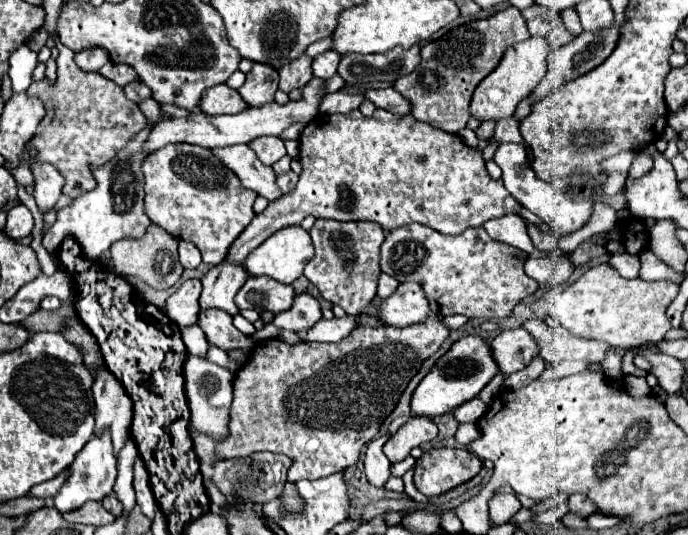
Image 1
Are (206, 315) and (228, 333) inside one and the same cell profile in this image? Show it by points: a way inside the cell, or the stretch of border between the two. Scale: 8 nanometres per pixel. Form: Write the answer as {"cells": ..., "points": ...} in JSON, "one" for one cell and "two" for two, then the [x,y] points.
{"cells":"one","points":[[217,322]]}

